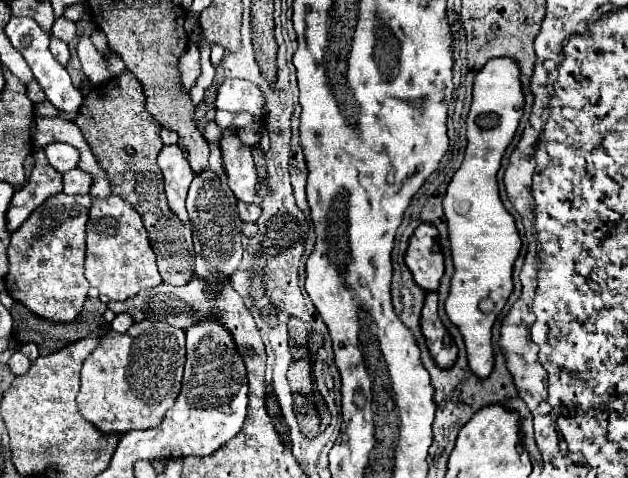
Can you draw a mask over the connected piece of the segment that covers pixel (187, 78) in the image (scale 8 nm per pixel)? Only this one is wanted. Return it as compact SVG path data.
M190 43L186 47L186 51L182 53L182 57L178 61L178 69L180 69L180 87L182 87L182 91L188 92L192 89L192 85L196 83L197 78L201 74L198 45Z

